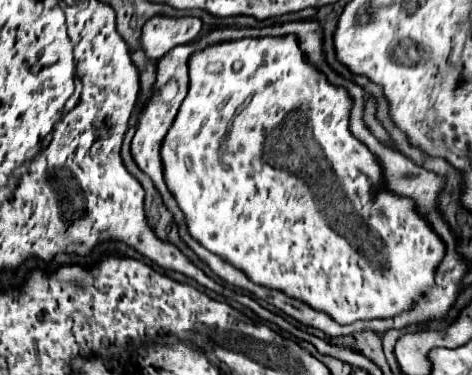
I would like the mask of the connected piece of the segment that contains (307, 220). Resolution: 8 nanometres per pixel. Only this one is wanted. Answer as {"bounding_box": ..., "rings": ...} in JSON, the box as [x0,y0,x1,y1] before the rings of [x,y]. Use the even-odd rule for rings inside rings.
{"bounding_box":[161,34,445,324],"rings":[[[295,34],[285,36],[261,36],[261,38],[241,38],[241,40],[227,40],[211,44],[203,50],[197,50],[189,56],[189,90],[185,100],[179,106],[179,112],[165,134],[161,142],[161,162],[163,162],[163,176],[167,182],[169,192],[173,194],[175,202],[179,204],[185,226],[189,234],[209,252],[221,256],[225,262],[241,270],[251,282],[279,290],[291,298],[301,300],[303,304],[311,306],[313,310],[325,312],[329,318],[337,320],[337,324],[353,324],[357,320],[383,320],[383,318],[395,318],[397,314],[403,314],[411,310],[415,304],[421,302],[429,294],[429,290],[435,286],[435,272],[439,264],[445,258],[445,242],[441,236],[433,230],[429,220],[419,214],[417,204],[413,198],[399,196],[393,190],[387,192],[385,188],[385,172],[379,162],[379,158],[361,142],[357,140],[349,130],[349,116],[353,108],[353,98],[349,96],[347,88],[335,86],[327,80],[319,68],[315,68],[305,52],[301,50],[299,38]],[[299,104],[307,104],[311,108],[311,120],[307,120],[307,112],[291,112],[291,108],[299,108]],[[225,132],[229,132],[229,144],[225,144],[225,150],[221,150]],[[293,134],[311,134],[319,136],[319,144],[287,144],[293,140]],[[379,212],[385,214],[385,218],[379,218]]]}

